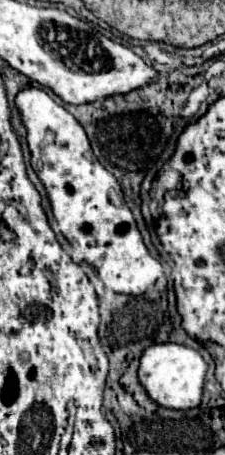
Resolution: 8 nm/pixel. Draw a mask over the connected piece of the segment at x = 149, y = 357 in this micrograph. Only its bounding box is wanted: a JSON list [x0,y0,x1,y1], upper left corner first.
[139,343,207,409]

